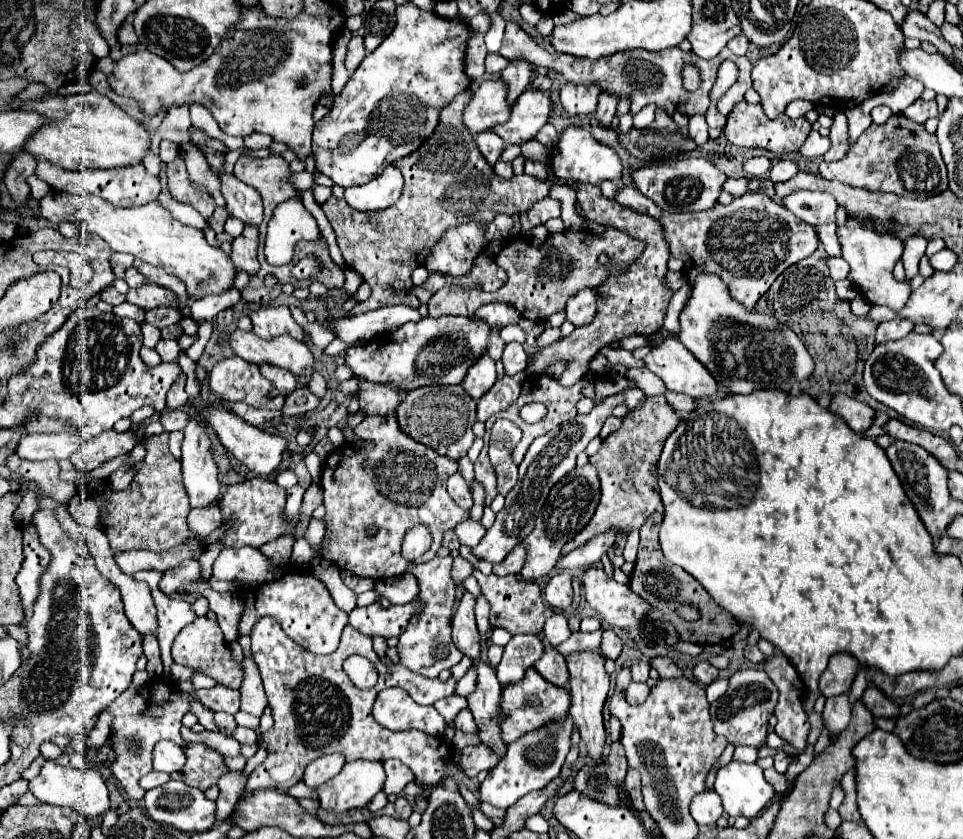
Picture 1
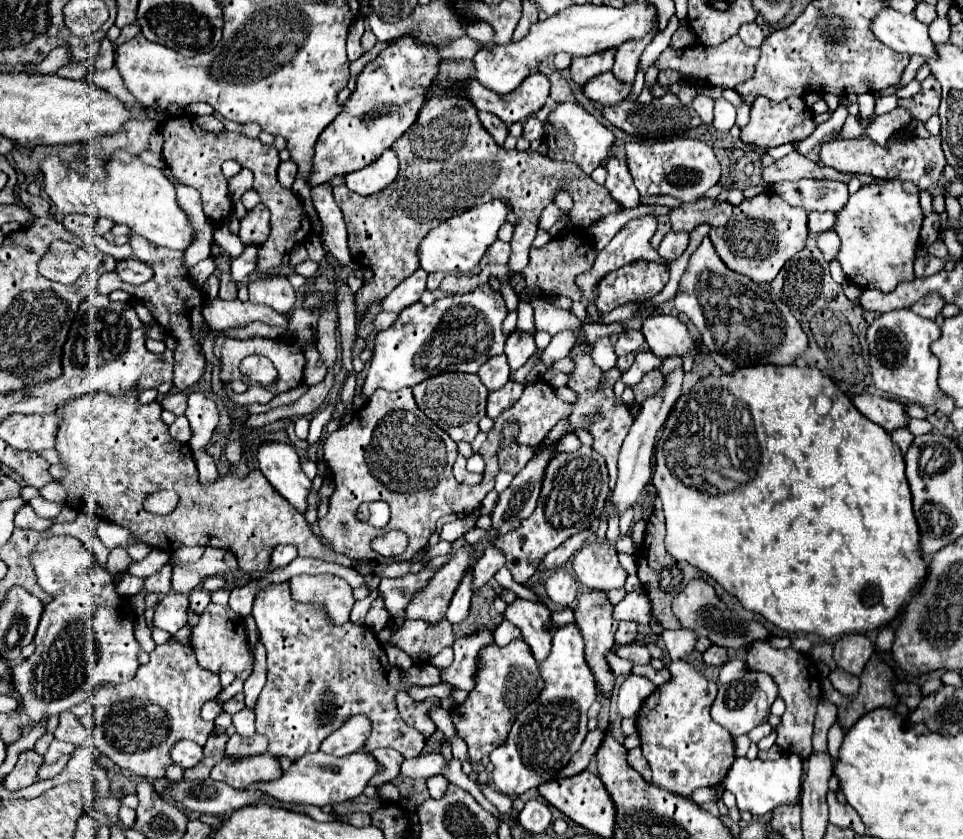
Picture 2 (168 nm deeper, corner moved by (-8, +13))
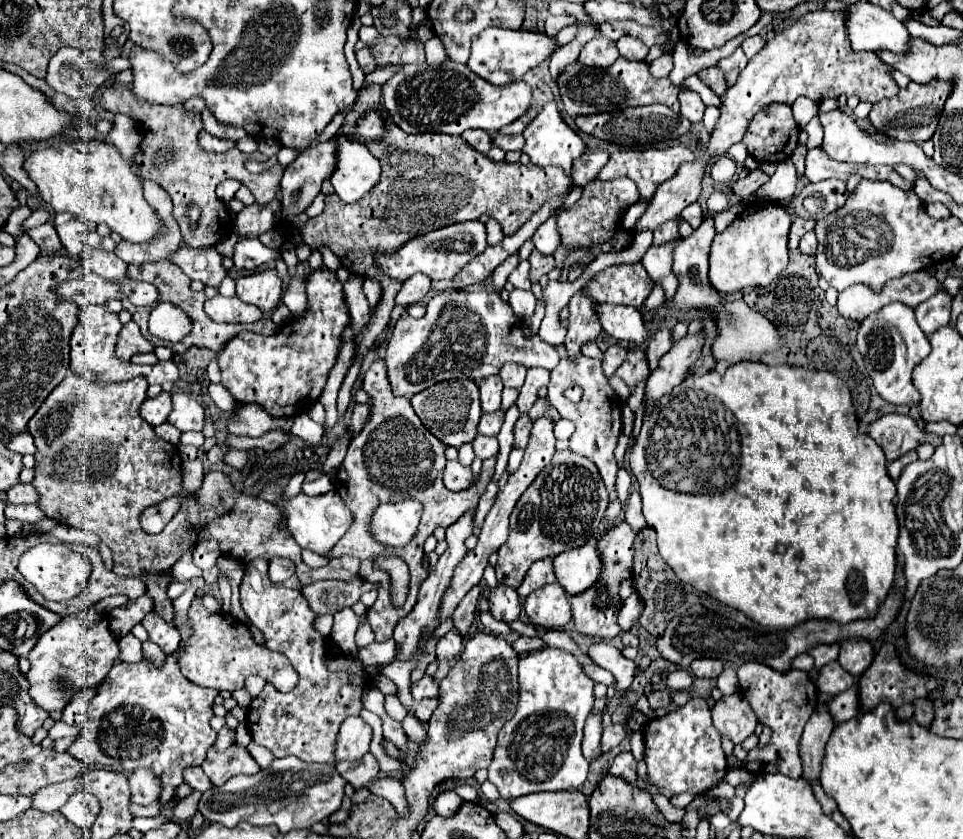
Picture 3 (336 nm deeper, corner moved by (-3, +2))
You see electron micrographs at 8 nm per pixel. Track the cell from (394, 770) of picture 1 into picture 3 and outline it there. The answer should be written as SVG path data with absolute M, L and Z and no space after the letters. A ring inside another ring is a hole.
M365 753L359 761L349 763L349 761L339 761L335 765L335 769L339 771L339 775L343 775L343 779L347 783L351 783L355 789L357 787L367 787L371 781L377 779L379 775L379 763L371 753Z

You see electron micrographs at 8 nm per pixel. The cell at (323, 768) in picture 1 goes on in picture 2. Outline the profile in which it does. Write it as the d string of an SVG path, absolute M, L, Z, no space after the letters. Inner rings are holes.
M352 716L342 728L332 732L320 746L322 752L334 754L334 756L346 756L352 752L358 752L364 744L364 740L370 734L370 720L368 716Z

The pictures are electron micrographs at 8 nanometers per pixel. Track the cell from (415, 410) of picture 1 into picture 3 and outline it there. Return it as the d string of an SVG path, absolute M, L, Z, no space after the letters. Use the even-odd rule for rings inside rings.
M453 379L435 383L429 389L411 397L411 405L423 425L445 445L461 447L471 443L477 435L477 428L481 419L481 405L479 388L471 379Z

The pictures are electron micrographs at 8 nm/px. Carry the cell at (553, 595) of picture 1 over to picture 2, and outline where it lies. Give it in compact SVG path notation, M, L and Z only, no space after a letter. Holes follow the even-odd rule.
M556 568L546 580L546 594L552 602L570 606L578 594L578 582L566 568Z

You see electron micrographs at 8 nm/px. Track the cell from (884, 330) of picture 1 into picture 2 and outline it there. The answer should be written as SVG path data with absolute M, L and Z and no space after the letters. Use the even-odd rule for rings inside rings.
M930 294L930 296L924 296L918 304L914 304L910 310L922 318L936 318L940 314L940 310L944 308L944 300L936 294Z

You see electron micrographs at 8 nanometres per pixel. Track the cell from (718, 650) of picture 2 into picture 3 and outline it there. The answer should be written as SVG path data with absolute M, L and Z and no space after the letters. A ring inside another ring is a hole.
M697 659L689 667L691 675L695 677L705 677L705 679L715 679L723 671L721 659Z

